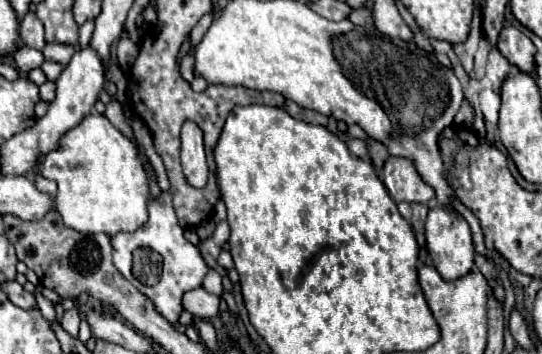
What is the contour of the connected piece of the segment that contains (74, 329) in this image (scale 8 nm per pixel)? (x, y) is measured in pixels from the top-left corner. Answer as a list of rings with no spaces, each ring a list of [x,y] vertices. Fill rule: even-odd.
[[[73,308],[73,310],[67,310],[67,312],[63,314],[61,326],[63,326],[63,330],[65,330],[67,334],[73,334],[73,338],[75,338],[75,336],[79,334],[79,322],[81,322],[79,312]]]

